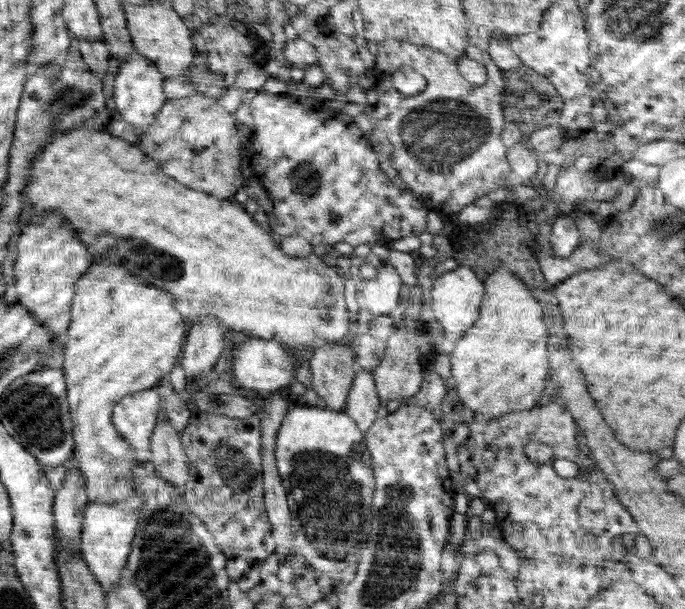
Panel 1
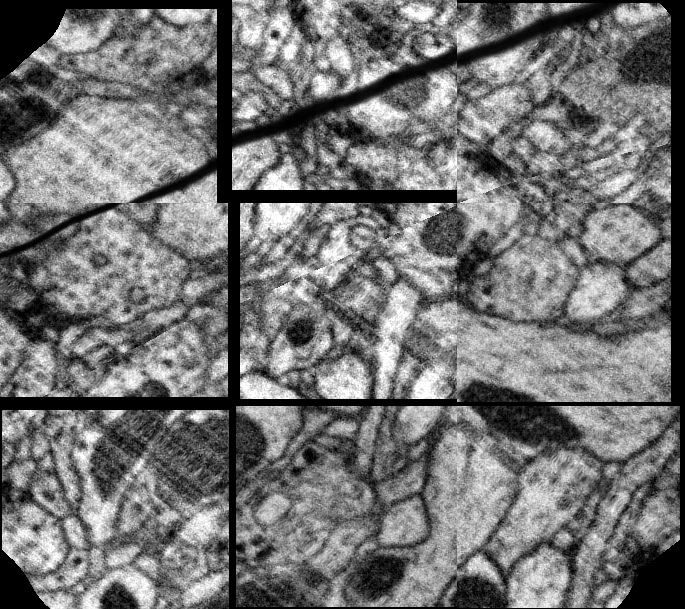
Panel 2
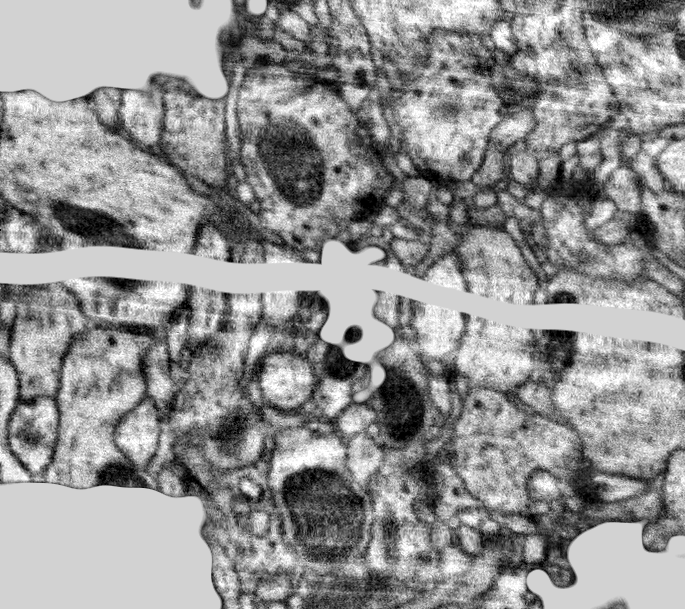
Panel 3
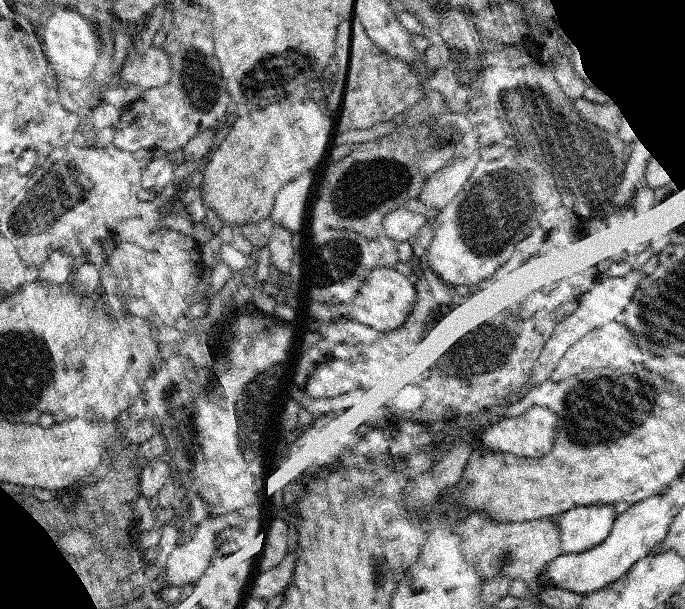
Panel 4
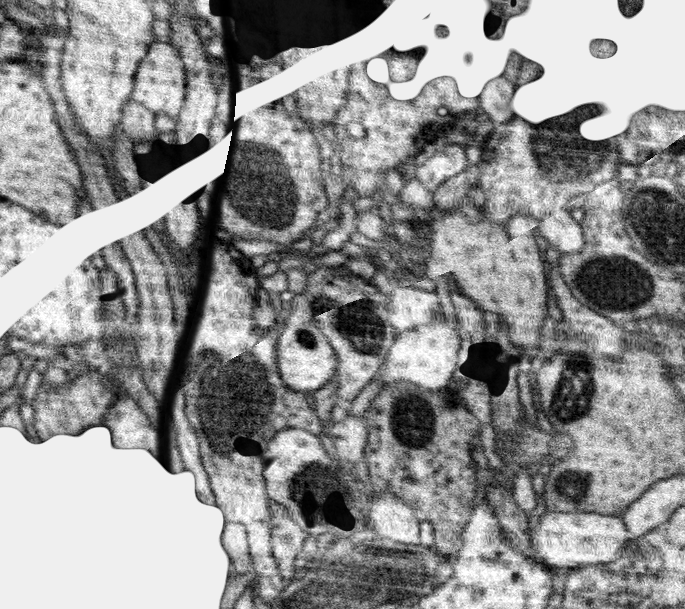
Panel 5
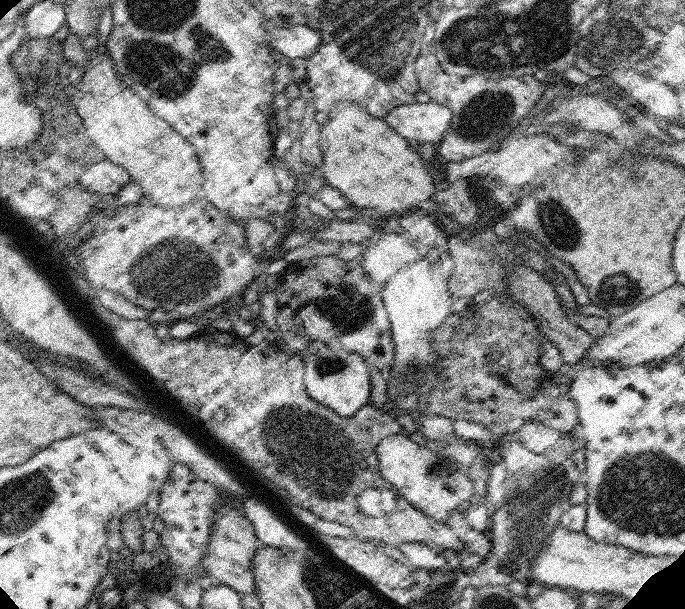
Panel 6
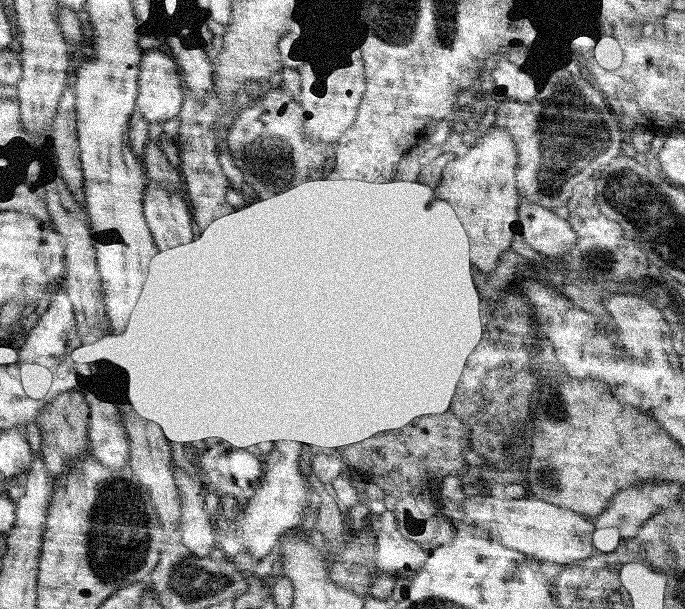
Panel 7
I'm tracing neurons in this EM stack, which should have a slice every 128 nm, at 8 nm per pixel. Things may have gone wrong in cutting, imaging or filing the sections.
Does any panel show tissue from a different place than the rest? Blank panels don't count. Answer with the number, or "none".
none

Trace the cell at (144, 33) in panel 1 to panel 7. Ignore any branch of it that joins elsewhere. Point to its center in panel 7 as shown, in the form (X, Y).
(160, 87)

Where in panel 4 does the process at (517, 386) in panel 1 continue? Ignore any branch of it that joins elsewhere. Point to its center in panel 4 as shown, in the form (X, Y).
(264, 148)

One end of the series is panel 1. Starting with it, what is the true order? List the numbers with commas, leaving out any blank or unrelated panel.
1, 2, 3, 4, 5, 6, 7

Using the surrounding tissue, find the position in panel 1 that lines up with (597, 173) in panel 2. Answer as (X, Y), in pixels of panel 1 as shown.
(222, 14)

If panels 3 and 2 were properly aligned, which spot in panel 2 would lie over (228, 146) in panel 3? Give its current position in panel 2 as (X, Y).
(494, 269)

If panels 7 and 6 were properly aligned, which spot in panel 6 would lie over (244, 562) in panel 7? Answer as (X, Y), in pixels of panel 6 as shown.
(446, 561)

